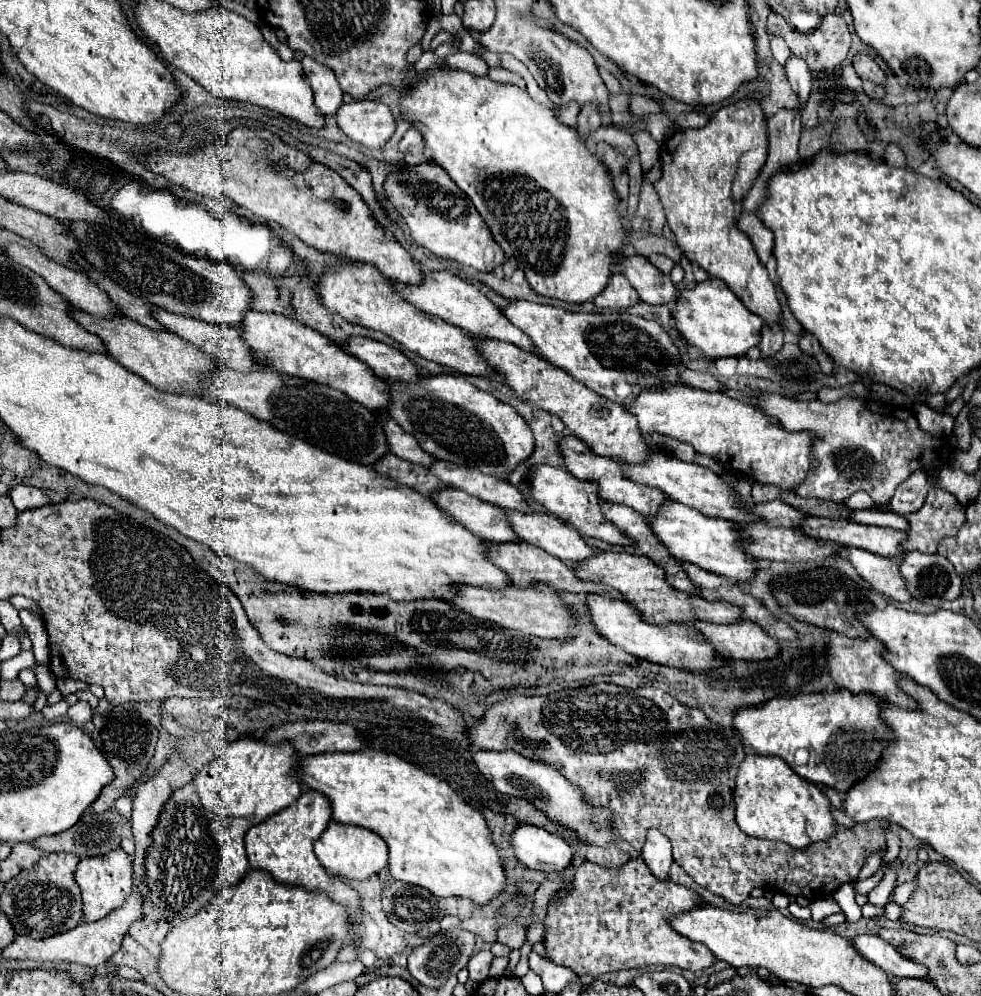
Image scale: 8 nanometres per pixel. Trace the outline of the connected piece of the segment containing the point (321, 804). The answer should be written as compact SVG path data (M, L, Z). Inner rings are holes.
M304 791L298 797L294 807L266 819L264 823L254 825L246 837L246 855L252 869L264 869L276 883L304 887L306 891L320 891L326 893L334 903L344 905L348 911L348 927L356 927L356 915L362 909L362 899L358 891L354 891L348 883L332 877L324 871L314 855L314 841L322 835L326 825L330 823L330 809L326 807L326 799L322 795L314 795L314 791Z

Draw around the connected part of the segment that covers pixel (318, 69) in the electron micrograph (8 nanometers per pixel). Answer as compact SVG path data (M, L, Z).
M304 57L300 63L314 91L314 105L318 107L318 111L322 115L336 115L338 107L342 105L342 89L338 87L334 73L310 57Z

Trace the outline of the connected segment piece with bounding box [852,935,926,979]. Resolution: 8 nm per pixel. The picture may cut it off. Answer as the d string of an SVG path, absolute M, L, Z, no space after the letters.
M856 935L852 939L852 945L866 961L880 967L888 975L920 977L920 979L926 977L926 967L920 967L920 963L914 963L914 961L898 955L898 951L890 943L880 939L878 935Z

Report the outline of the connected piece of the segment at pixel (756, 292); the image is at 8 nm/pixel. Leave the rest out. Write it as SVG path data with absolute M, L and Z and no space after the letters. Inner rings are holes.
M742 99L716 111L706 127L680 129L666 139L660 151L662 177L654 183L654 191L660 197L668 227L674 233L676 243L684 253L684 257L696 263L700 269L704 269L708 277L722 279L734 291L734 295L742 299L748 311L762 317L762 321L768 327L774 327L778 323L784 325L782 305L778 301L776 287L770 281L766 267L762 267L762 263L758 261L752 243L736 227L742 209L742 199L750 189L750 185L754 183L754 179L760 175L762 167L766 165L766 157L768 157L768 129L766 129L764 111L758 101Z

